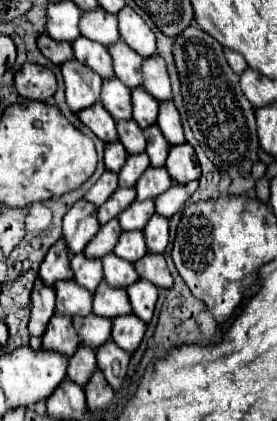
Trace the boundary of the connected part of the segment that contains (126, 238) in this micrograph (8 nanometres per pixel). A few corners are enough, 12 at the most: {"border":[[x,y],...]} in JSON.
{"border":[[123,231],[113,249],[127,261],[147,253],[143,231]]}

